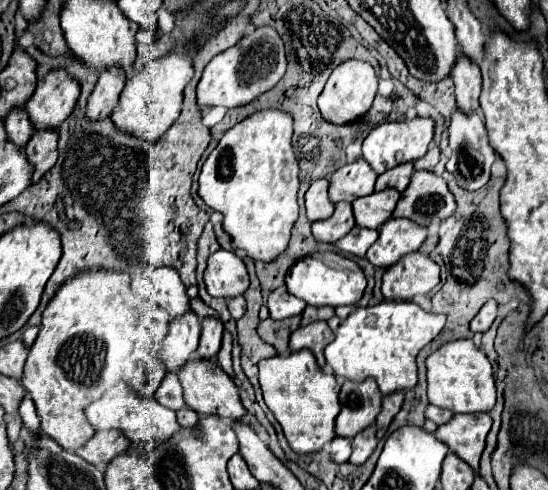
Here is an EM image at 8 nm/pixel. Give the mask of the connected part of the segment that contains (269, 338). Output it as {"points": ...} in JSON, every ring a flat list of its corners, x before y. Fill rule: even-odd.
{"points":[[292,316,292,318,286,318,286,320,266,318,258,326,258,334,264,342,272,344,278,354,282,354,282,352,288,350,288,338,298,326,300,326,300,316]]}

